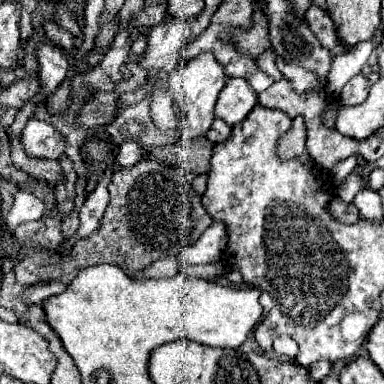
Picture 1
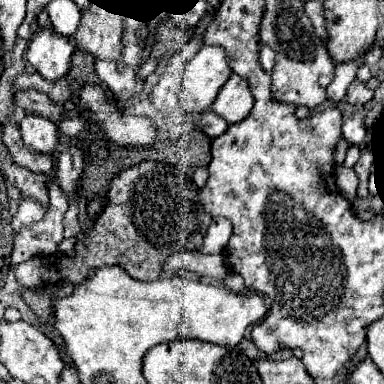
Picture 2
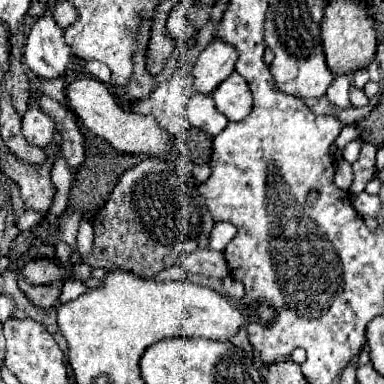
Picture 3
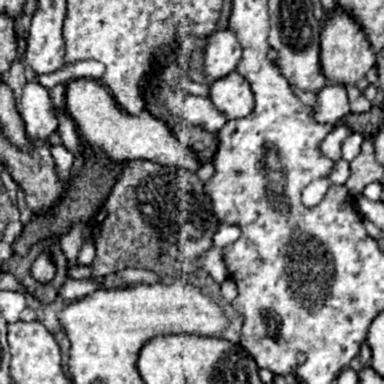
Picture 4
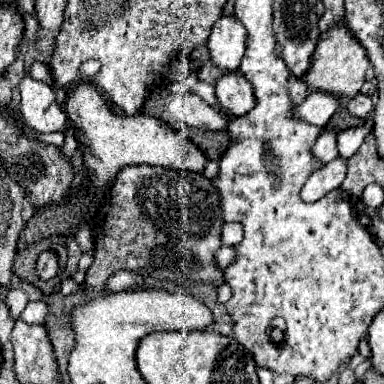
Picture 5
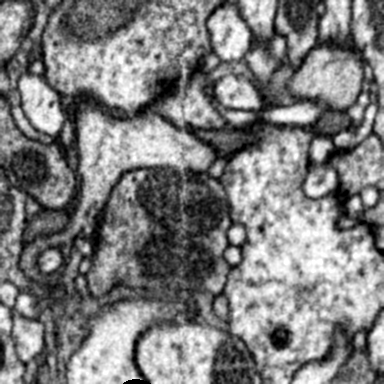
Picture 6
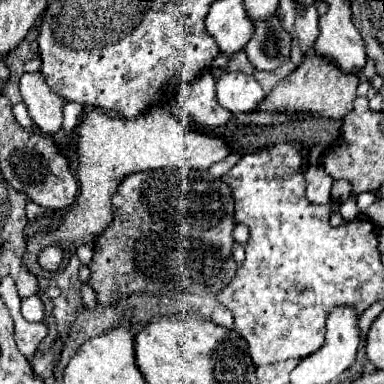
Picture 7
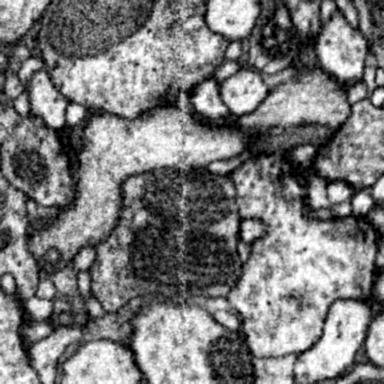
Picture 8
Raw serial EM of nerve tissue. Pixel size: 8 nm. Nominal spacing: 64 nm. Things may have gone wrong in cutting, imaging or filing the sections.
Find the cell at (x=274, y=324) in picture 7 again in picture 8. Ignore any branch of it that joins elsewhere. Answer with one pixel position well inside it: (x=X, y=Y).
(x=302, y=265)

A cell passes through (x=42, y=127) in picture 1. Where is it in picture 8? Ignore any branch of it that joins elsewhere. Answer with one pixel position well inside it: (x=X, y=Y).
(x=45, y=102)

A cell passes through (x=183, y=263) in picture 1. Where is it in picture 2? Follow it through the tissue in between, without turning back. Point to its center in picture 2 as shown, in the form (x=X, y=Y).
(x=215, y=241)

